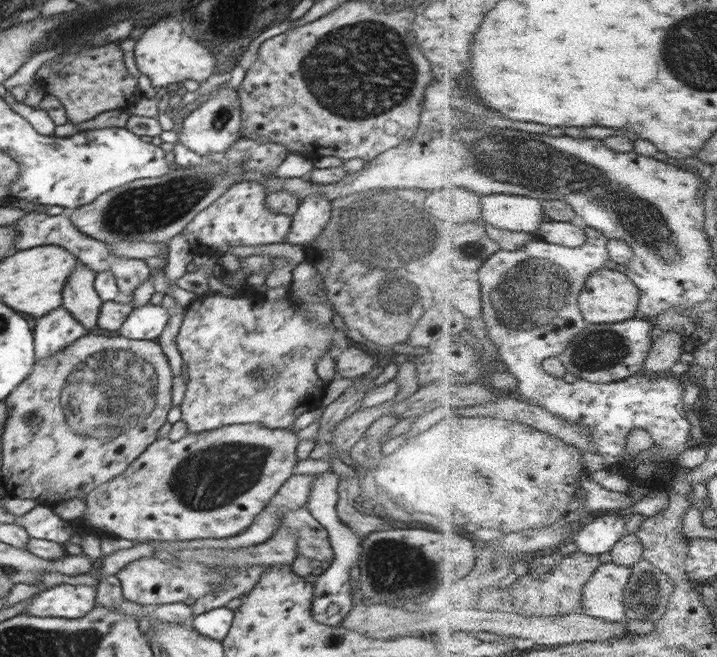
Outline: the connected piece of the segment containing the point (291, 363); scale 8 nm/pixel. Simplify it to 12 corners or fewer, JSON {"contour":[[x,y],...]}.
{"contour":[[206,295],[176,344],[190,433],[295,431],[337,332],[289,297]]}

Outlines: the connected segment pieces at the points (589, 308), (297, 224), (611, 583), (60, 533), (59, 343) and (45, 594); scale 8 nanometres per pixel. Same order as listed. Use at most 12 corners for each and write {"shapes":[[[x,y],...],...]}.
{"shapes":[[[602,268],[581,307],[589,323],[626,322],[641,308],[629,274]],[[322,195],[302,201],[285,242],[315,244],[332,214]],[[604,564],[586,585],[584,613],[628,622],[634,570]],[[35,506],[17,522],[31,538],[60,545],[74,534],[58,508]],[[58,306],[34,324],[35,360],[56,354],[88,330]],[[61,584],[20,614],[82,618],[98,606],[96,585]]]}

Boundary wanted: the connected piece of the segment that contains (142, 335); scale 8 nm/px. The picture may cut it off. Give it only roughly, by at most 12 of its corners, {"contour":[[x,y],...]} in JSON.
{"contour":[[134,307],[119,328],[128,339],[154,341],[164,332],[167,308]]}

